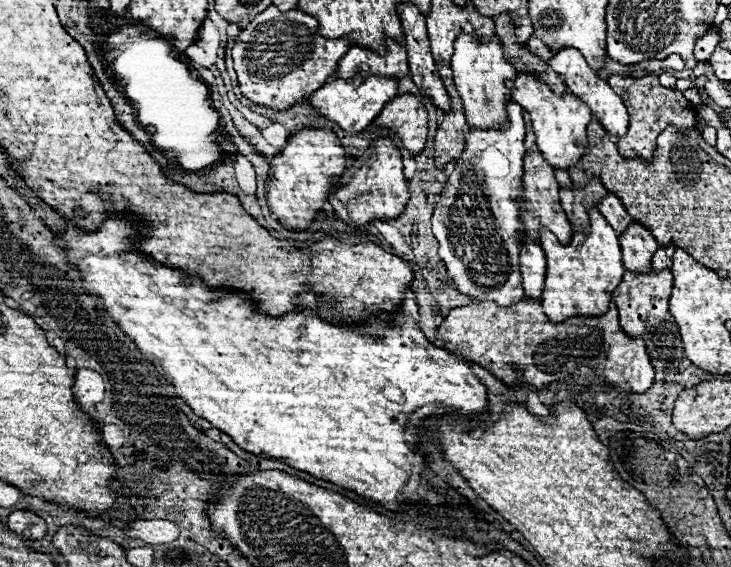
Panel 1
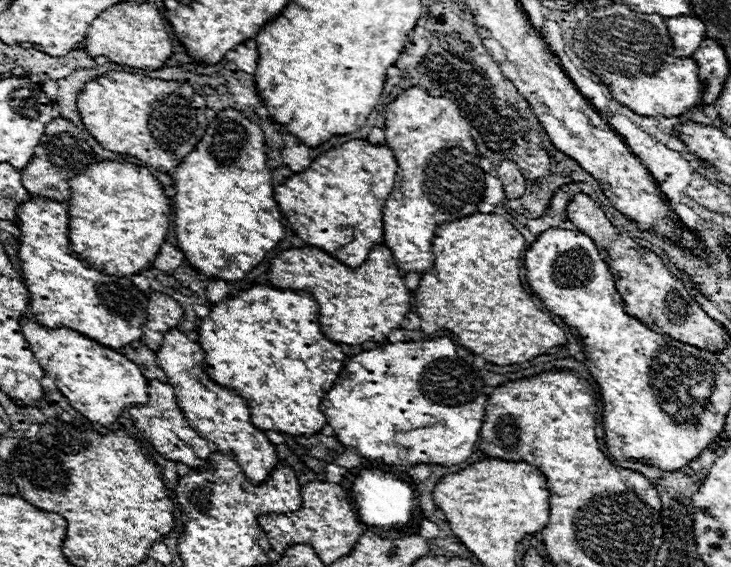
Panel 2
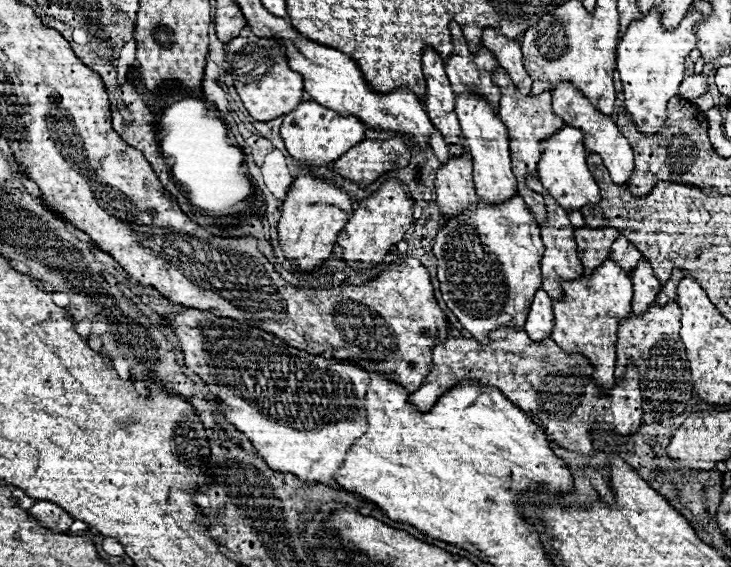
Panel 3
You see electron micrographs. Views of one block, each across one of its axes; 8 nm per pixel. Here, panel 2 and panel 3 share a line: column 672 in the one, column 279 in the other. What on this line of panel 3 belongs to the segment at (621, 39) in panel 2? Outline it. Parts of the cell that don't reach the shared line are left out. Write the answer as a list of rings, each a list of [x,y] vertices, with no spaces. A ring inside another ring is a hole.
[[[246,26],[238,38],[228,42],[226,60],[230,64],[228,72],[234,78],[234,86],[248,108],[250,116],[258,122],[268,122],[278,116],[294,110],[304,98],[304,82],[302,76],[288,68],[288,60],[282,54],[282,48],[272,38],[258,38]]]

